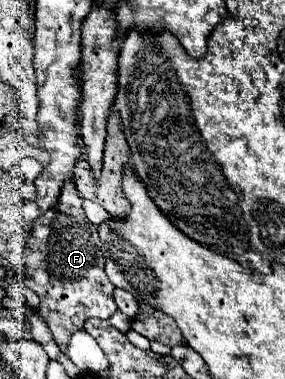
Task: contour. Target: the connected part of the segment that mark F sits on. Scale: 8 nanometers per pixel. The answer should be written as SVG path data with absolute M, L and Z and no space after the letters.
M68 179L68 183L62 187L58 203L54 207L50 207L42 217L38 217L32 223L32 235L26 241L26 249L24 249L24 259L26 259L26 269L24 269L24 283L26 287L30 287L34 293L38 293L40 297L40 305L38 305L38 313L42 315L42 319L48 323L52 337L56 341L56 345L60 347L62 353L66 353L70 335L76 331L84 329L84 321L90 317L98 317L98 319L110 319L110 315L116 311L116 303L112 299L112 291L114 285L108 281L106 271L104 271L104 257L100 253L100 239L98 239L98 231L96 227L88 221L84 209L82 209L82 199L80 193L76 191L76 185L72 179Z

